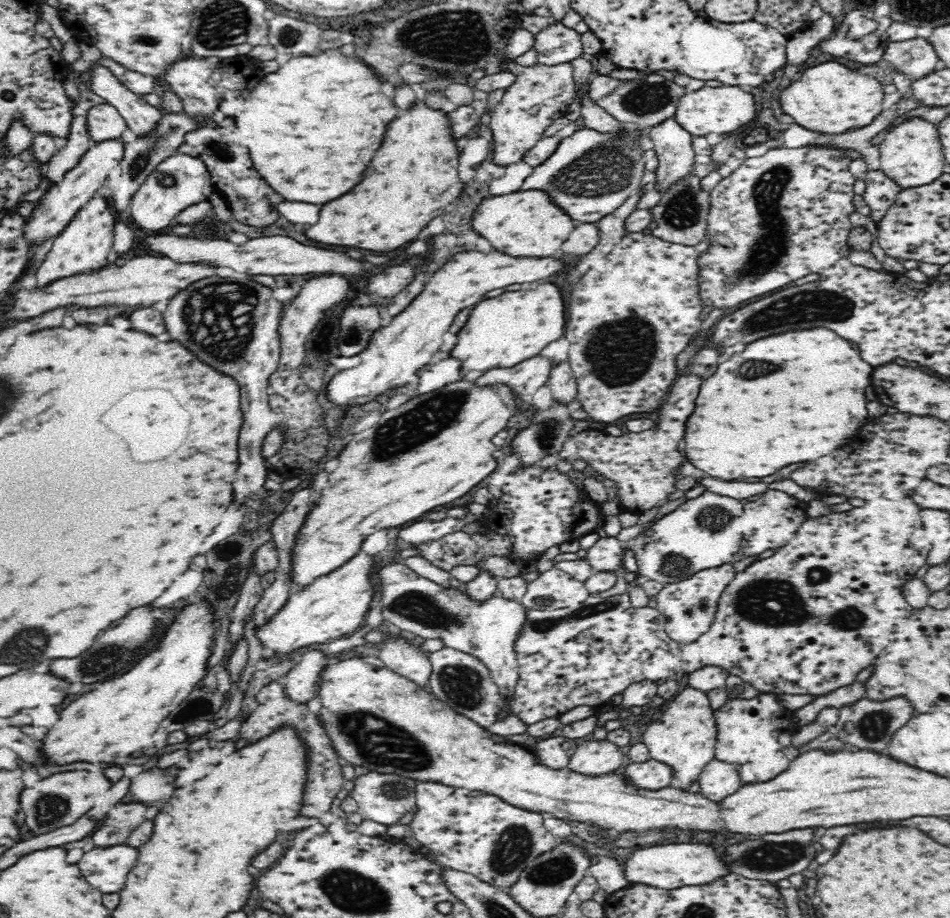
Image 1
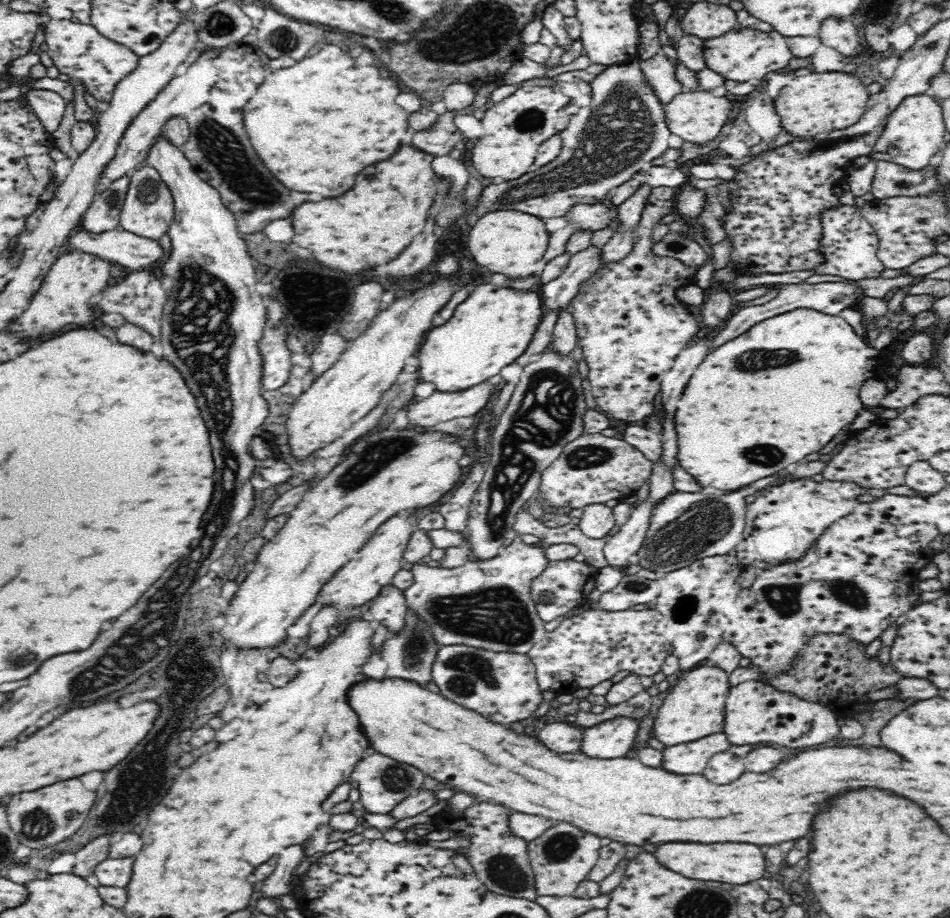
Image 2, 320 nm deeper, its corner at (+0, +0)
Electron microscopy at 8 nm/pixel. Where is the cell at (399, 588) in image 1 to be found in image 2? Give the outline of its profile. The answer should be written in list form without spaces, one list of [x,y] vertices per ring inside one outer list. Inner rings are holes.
[[[513,536],[511,544],[501,547],[496,556],[470,560],[456,568],[447,570],[415,563],[411,570],[414,584],[406,588],[404,595],[408,607],[428,623],[440,646],[467,645],[527,654],[547,634],[531,598],[531,584],[551,562],[545,547],[526,544]]]

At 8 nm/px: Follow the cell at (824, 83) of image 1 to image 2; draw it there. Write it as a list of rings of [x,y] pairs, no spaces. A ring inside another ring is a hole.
[[[812,72],[792,78],[790,84],[780,90],[774,106],[788,134],[810,138],[814,134],[844,130],[858,122],[858,118],[866,112],[866,100],[868,90],[856,76],[844,72]]]

